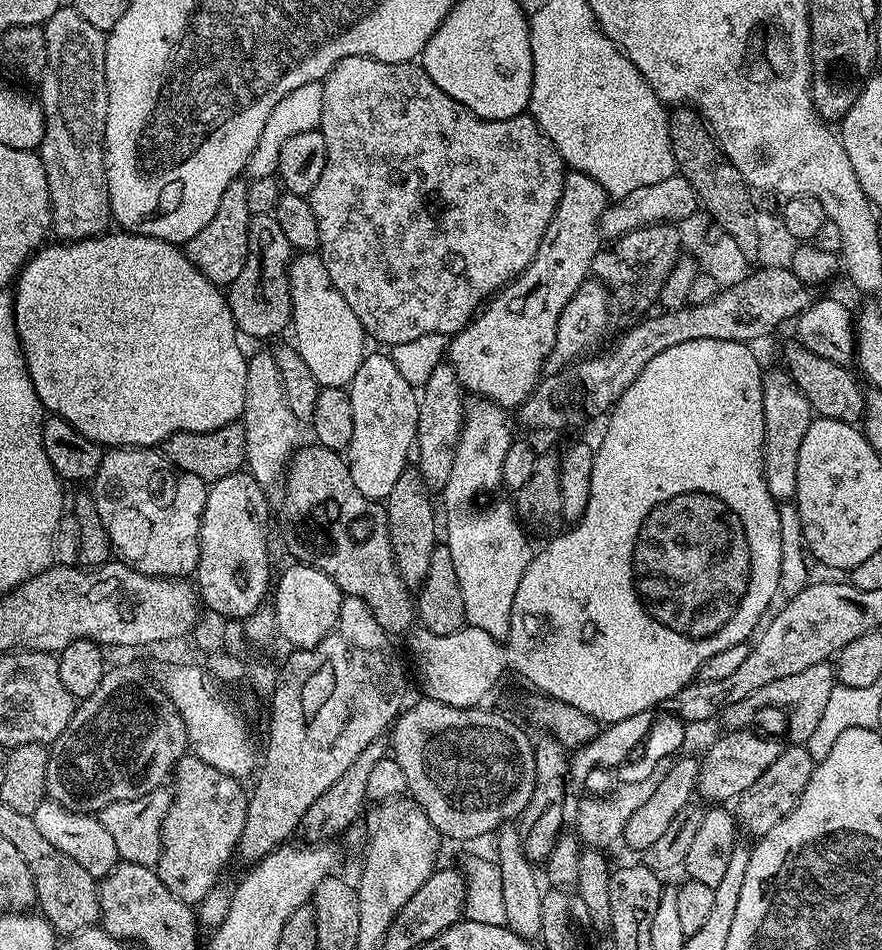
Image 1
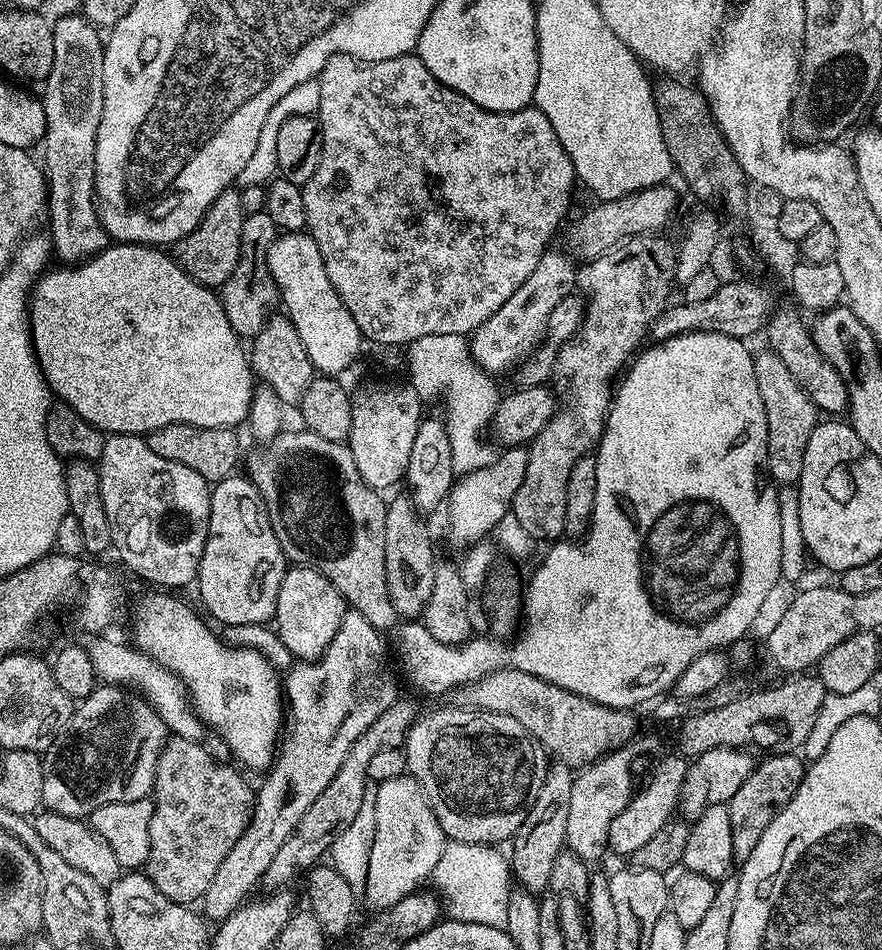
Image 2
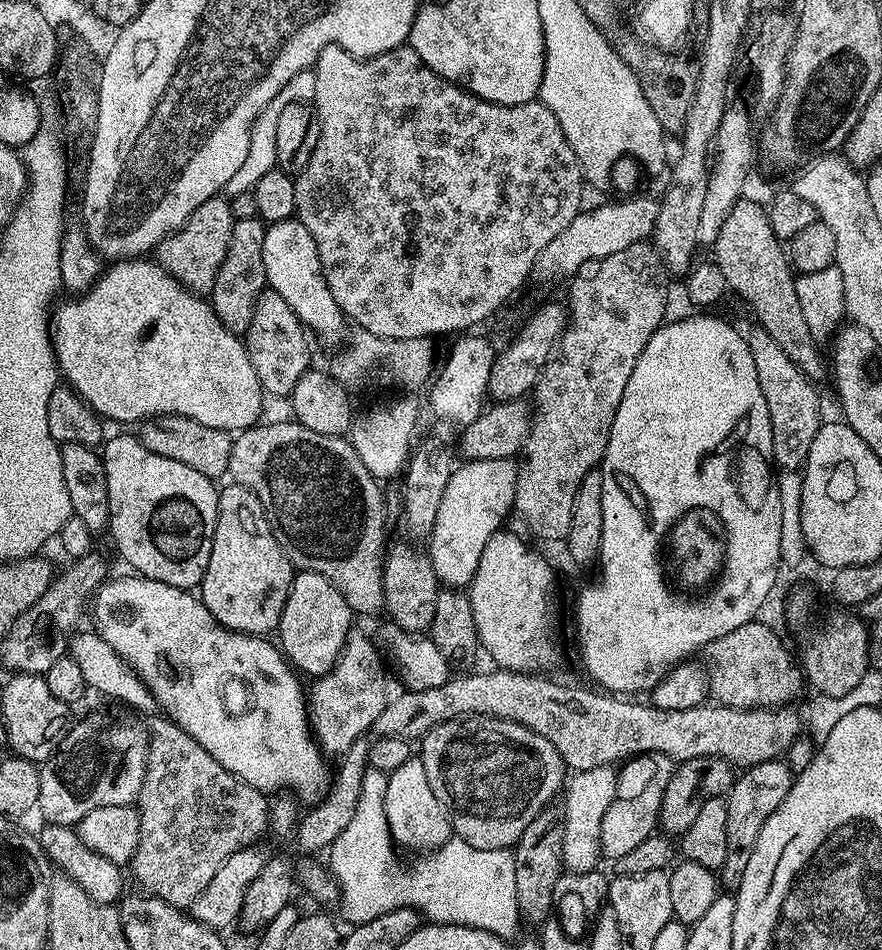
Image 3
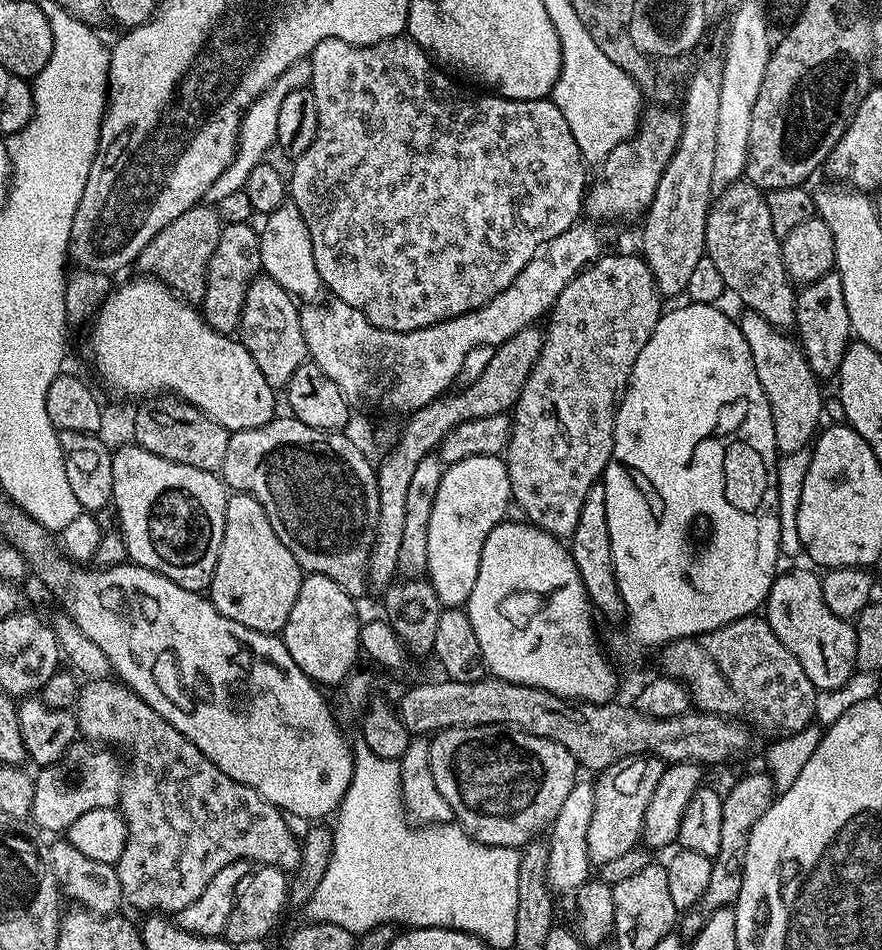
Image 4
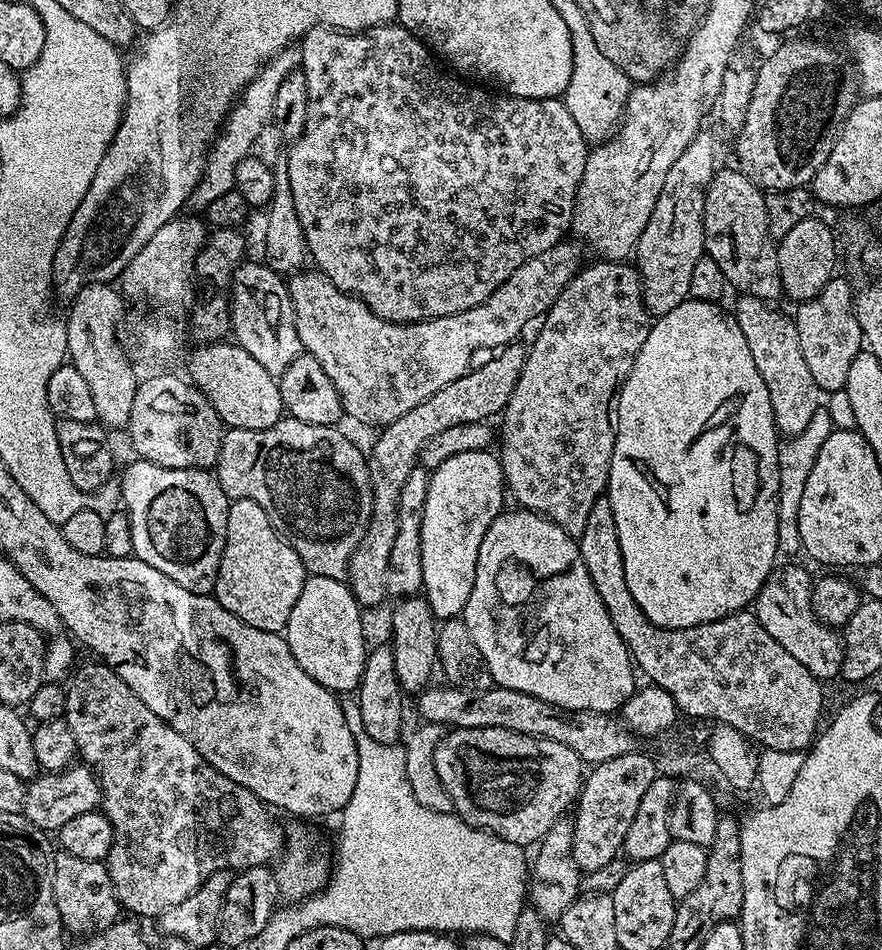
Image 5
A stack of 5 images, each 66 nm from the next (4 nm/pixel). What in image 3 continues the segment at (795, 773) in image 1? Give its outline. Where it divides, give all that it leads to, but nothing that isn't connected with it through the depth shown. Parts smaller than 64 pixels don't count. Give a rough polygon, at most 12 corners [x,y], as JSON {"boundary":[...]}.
{"boundary":[[783,759],[745,768],[726,793],[725,889],[740,887],[762,826],[790,794]]}

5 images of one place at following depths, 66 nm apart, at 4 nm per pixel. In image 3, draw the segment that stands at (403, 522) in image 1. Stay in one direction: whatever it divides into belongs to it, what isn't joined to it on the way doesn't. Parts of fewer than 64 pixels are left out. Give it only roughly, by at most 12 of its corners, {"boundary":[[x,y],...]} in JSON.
{"boundary":[[427,551],[384,557],[387,619],[424,634],[442,590]]}

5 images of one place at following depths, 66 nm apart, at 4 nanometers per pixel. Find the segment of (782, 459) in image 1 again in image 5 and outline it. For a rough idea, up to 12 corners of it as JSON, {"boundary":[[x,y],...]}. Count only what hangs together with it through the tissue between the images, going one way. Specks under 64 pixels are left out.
{"boundary":[[745,295],[734,315],[770,393],[776,431],[821,411],[796,321]]}

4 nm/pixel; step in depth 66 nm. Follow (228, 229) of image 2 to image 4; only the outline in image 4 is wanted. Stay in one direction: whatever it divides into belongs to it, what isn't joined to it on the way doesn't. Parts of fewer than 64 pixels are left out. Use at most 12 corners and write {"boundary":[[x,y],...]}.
{"boundary":[[207,202],[162,226],[141,273],[203,301],[220,215]]}

